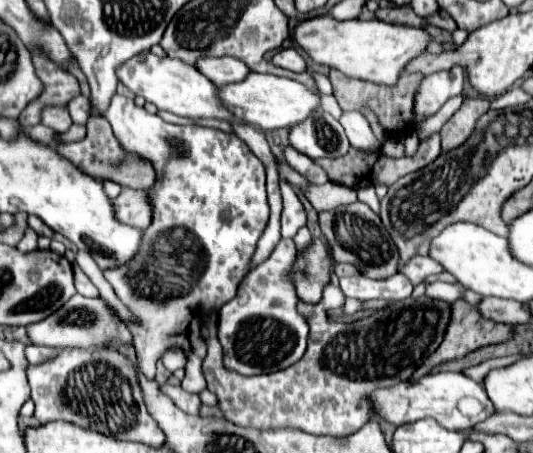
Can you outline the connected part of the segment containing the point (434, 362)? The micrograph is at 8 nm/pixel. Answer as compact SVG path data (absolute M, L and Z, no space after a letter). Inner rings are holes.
M456 300L452 304L452 320L448 324L448 332L444 336L444 342L440 344L440 348L428 356L428 360L424 360L424 364L412 374L412 380L420 380L422 376L430 374L430 370L442 362L450 362L450 360L458 360L478 348L484 348L484 346L490 346L490 344L502 344L502 342L508 342L508 340L514 340L514 326L512 324L500 324L500 322L494 322L490 318L484 318L476 306L468 304L466 300Z

